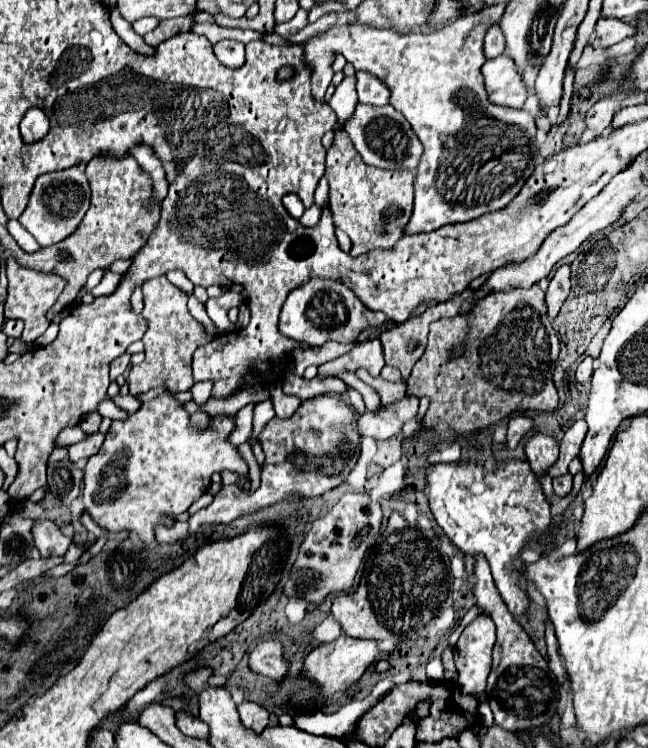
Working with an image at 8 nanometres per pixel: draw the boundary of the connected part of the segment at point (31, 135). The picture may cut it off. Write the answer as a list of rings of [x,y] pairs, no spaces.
[[[33,107],[21,120],[21,136],[25,142],[35,142],[49,131],[49,119],[41,108]]]

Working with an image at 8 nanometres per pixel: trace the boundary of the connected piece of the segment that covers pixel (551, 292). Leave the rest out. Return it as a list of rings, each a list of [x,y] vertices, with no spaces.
[[[561,266],[561,268],[557,268],[557,272],[551,278],[549,288],[547,288],[547,312],[549,312],[549,318],[555,318],[559,314],[559,308],[565,302],[569,288],[571,288],[569,266]]]

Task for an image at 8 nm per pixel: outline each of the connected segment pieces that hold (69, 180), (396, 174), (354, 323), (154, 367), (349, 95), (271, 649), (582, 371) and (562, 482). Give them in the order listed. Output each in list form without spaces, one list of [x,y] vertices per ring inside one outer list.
[[[75,166],[71,170],[43,174],[37,178],[33,192],[29,196],[27,208],[19,216],[19,222],[41,246],[51,246],[53,242],[61,242],[71,232],[75,232],[83,214],[87,212],[89,196],[91,192],[85,178],[85,166]]]
[[[343,128],[335,130],[335,142],[327,150],[327,182],[329,182],[329,210],[333,214],[333,222],[337,228],[349,232],[351,238],[351,256],[359,256],[369,252],[371,248],[391,248],[401,236],[403,226],[407,224],[411,210],[413,210],[413,180],[415,174],[411,170],[381,170],[373,168],[359,158],[359,152],[351,146],[351,140],[347,138],[347,132]]]
[[[309,280],[307,286],[295,288],[279,314],[279,332],[291,340],[307,342],[313,346],[323,346],[329,340],[335,342],[357,342],[361,332],[379,326],[385,322],[385,314],[367,310],[351,290],[347,290],[341,282],[335,280]]]
[[[165,276],[151,278],[143,284],[143,318],[147,320],[147,332],[143,334],[145,360],[133,366],[129,372],[129,392],[141,394],[151,388],[167,388],[171,392],[185,392],[193,386],[191,356],[205,344],[205,330],[195,322],[187,310],[187,296],[177,290]]]
[[[355,76],[345,78],[345,80],[335,88],[335,94],[333,94],[333,98],[329,100],[329,106],[331,106],[331,110],[337,114],[339,126],[343,126],[343,124],[351,118],[351,112],[353,112],[355,106],[357,106]]]
[[[277,640],[261,642],[251,654],[249,654],[249,666],[253,672],[263,674],[271,678],[273,682],[283,680],[287,672],[287,662],[283,660],[283,646]]]
[[[585,356],[583,362],[577,366],[575,378],[577,378],[577,382],[585,384],[585,382],[591,380],[591,374],[593,374],[593,358],[591,358],[591,356]]]
[[[565,474],[561,478],[553,478],[553,492],[557,496],[567,496],[573,490],[573,476]]]

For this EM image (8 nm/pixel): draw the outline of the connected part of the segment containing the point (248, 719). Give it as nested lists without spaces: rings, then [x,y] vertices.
[[[243,702],[237,706],[237,710],[245,728],[261,732],[269,724],[269,710],[265,710],[263,706],[255,702]]]

